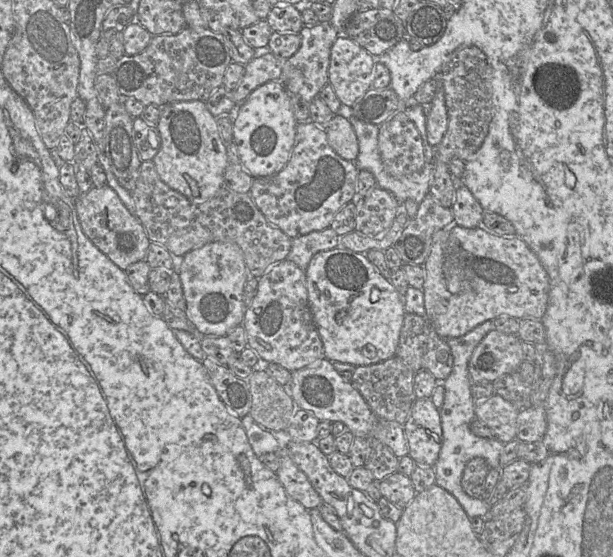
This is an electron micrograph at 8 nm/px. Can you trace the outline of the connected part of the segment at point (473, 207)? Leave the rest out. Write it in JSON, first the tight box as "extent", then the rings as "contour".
{"extent":[451,183,484,228],"contour":[[[458,183],[451,211],[456,225],[464,228],[482,226],[481,220],[484,209],[471,191],[463,184]]]}

